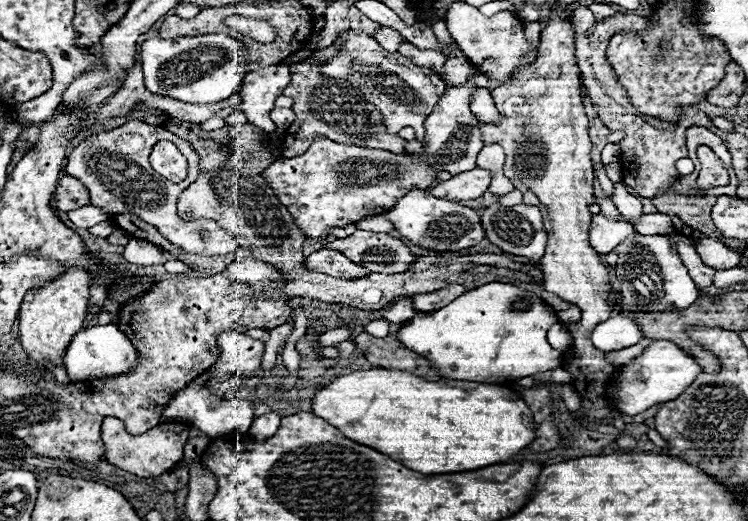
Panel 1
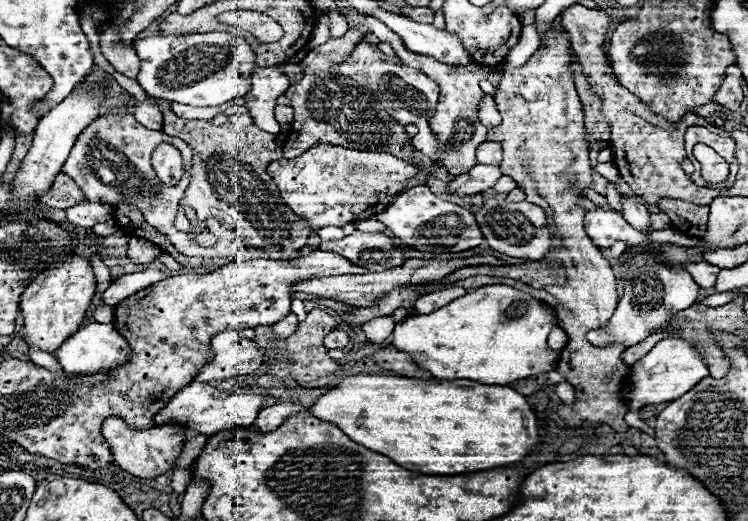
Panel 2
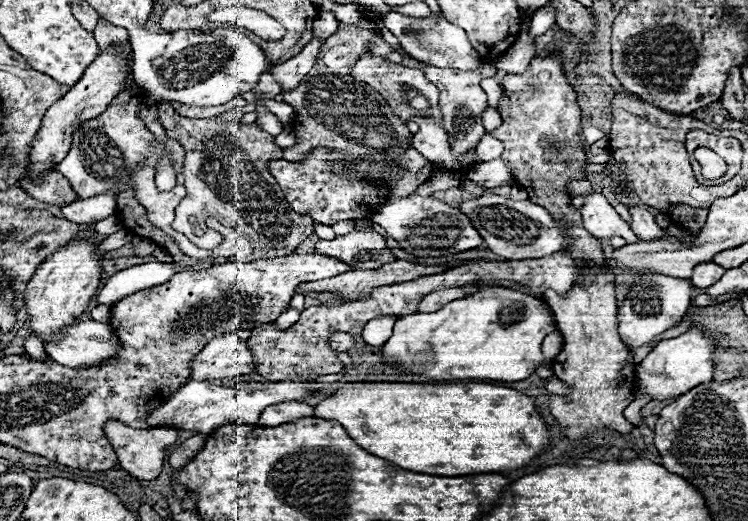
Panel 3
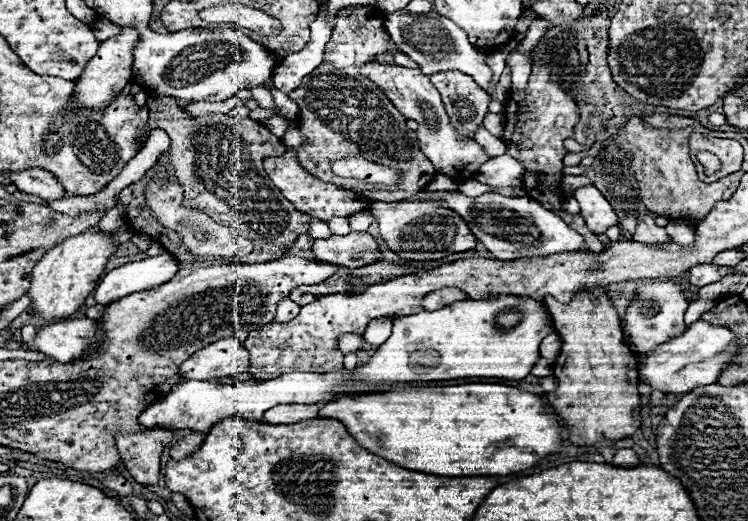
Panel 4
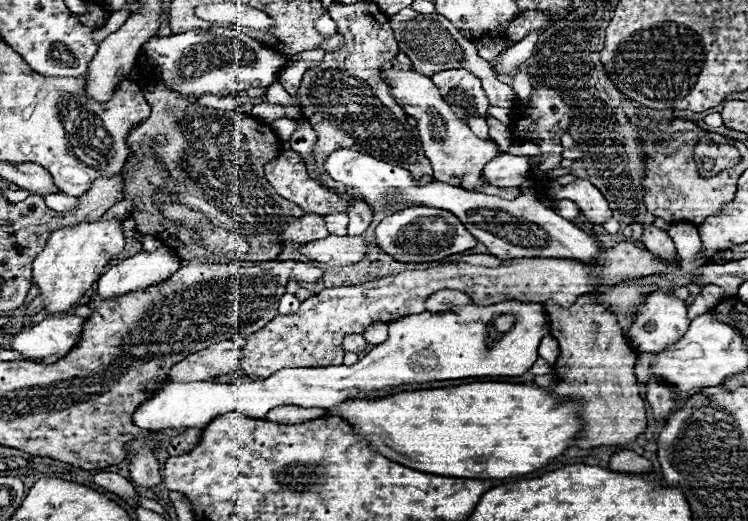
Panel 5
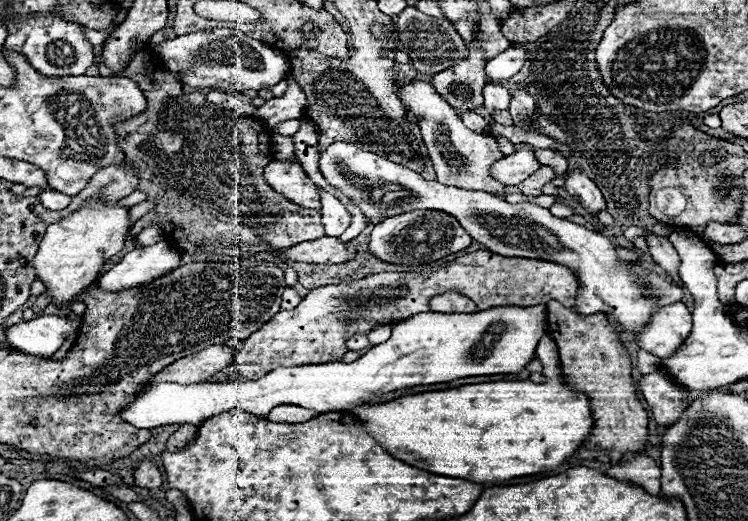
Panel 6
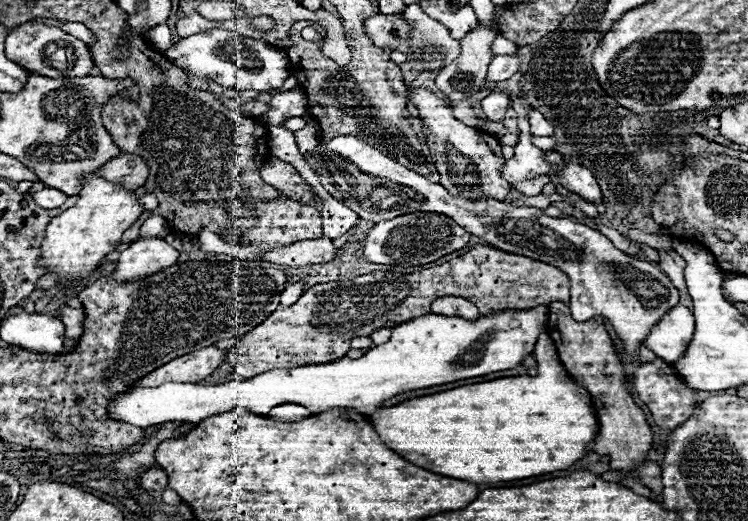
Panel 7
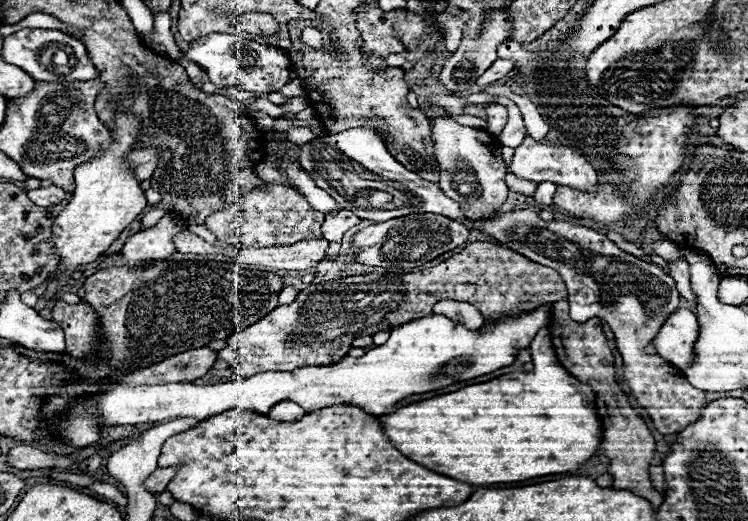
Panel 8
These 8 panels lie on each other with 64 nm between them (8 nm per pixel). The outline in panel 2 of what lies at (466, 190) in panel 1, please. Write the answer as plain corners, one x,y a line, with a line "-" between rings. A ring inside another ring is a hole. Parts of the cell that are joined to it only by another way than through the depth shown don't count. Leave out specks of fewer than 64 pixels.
476,164
466,174
460,174
452,182
448,182
448,192
456,192
456,194
480,194
480,192
492,188
502,176
504,174
502,174
500,166

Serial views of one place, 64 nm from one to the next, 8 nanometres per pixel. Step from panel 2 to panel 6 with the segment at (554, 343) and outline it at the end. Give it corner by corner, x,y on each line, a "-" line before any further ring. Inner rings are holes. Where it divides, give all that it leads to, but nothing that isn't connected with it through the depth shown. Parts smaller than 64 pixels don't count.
548,334
540,338
535,355
542,362
542,376
546,378
542,384
532,380
466,384
452,390
402,396
386,404
360,406
350,412
364,422
374,440
394,458
440,476
464,478
482,484
556,470
588,438
592,430
592,416
586,394
566,386
558,362
558,348

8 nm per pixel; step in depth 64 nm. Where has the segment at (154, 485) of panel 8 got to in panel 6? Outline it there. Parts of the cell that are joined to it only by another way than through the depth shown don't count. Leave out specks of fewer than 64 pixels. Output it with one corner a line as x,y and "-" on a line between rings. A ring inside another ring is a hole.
150,460
146,462
140,462
136,472
134,472
134,482
136,486
140,488
148,488
148,490
154,490
154,488
160,488
162,486
162,472
156,464
152,464

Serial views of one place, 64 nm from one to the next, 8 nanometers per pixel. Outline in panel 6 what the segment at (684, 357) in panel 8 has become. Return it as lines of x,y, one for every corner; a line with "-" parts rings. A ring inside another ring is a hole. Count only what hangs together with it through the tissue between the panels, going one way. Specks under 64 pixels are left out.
682,304
660,306
652,320
636,336
636,344
658,358
672,356
692,332
692,314

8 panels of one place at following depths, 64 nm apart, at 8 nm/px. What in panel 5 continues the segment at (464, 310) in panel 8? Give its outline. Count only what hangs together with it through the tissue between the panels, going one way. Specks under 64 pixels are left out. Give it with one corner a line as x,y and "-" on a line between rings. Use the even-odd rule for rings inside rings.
440,290
438,294
432,294
428,300
426,300
426,310
428,312
448,312
456,306
468,306
472,304
472,300
458,292
458,290

